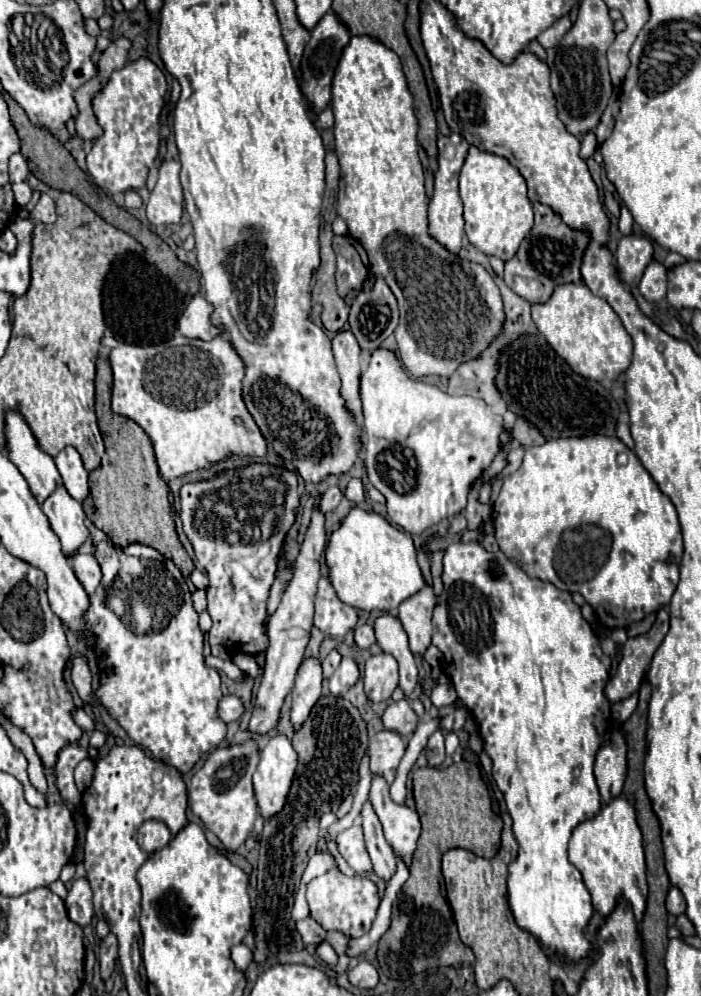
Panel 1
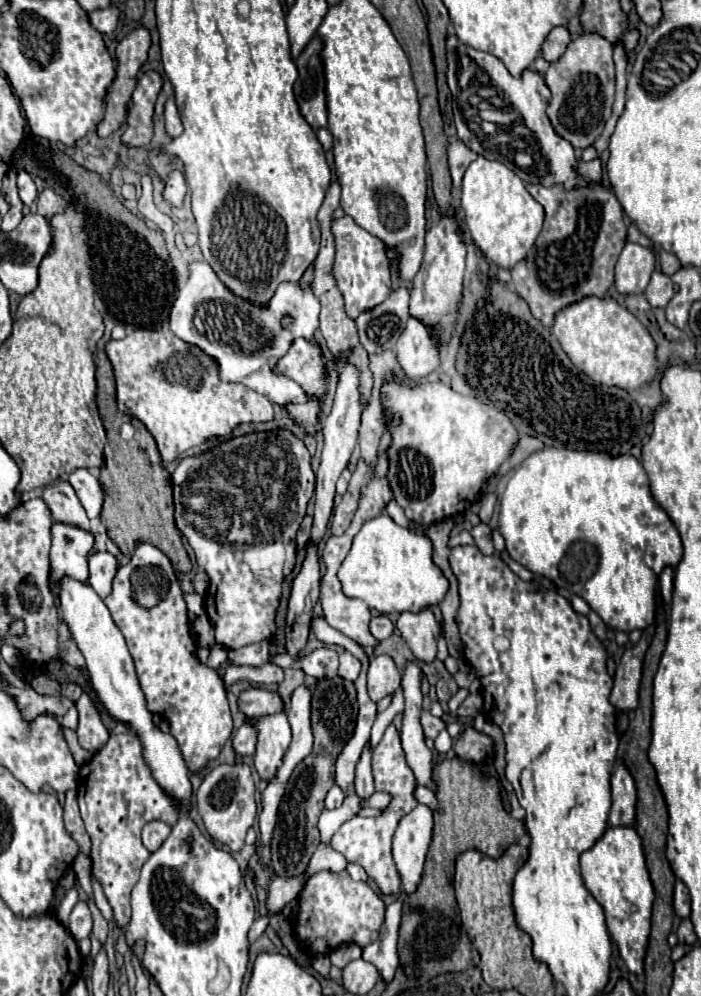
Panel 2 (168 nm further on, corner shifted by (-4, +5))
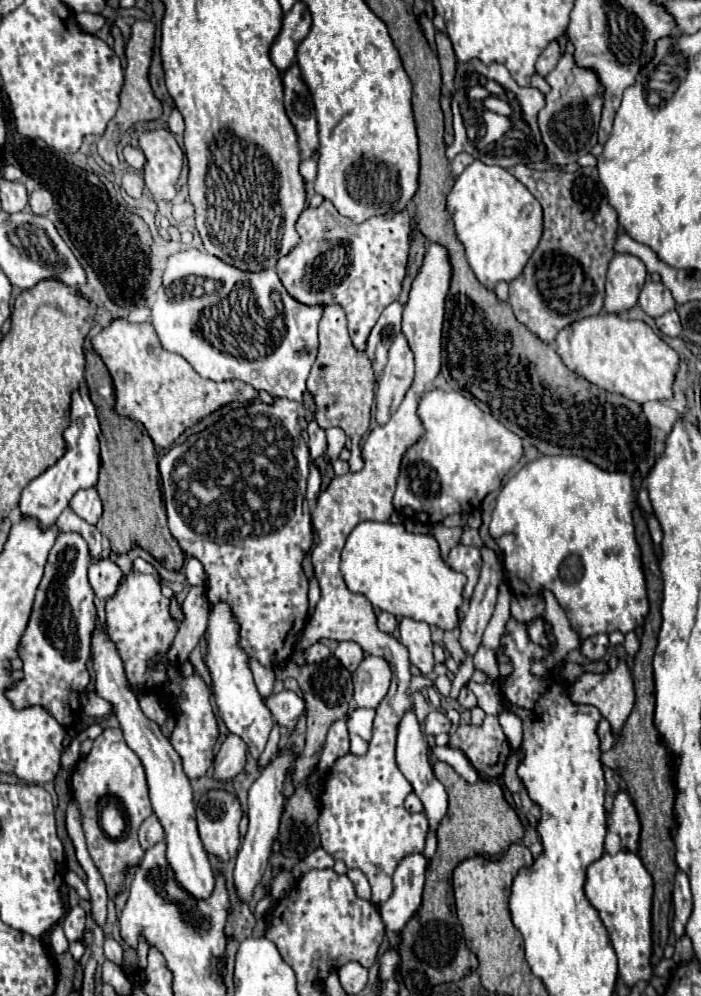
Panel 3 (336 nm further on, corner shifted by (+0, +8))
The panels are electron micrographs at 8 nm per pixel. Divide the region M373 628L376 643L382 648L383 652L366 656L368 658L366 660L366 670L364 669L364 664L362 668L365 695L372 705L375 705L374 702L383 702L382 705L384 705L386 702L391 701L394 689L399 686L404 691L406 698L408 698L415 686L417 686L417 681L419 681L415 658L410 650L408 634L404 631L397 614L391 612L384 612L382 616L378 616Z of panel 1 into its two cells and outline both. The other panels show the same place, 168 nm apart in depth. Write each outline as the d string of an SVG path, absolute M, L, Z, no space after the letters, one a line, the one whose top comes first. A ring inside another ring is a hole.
M384 612L382 616L378 616L373 628L378 646L382 648L382 651L388 652L388 654L392 654L396 658L396 663L399 665L399 688L404 691L404 695L408 698L415 686L417 686L417 681L419 681L415 658L410 650L408 634L404 631L397 614L391 612Z
M384 651L366 657L366 670L364 664L362 668L365 695L372 705L374 702L384 705L391 701L394 689L399 686L399 665L392 654Z

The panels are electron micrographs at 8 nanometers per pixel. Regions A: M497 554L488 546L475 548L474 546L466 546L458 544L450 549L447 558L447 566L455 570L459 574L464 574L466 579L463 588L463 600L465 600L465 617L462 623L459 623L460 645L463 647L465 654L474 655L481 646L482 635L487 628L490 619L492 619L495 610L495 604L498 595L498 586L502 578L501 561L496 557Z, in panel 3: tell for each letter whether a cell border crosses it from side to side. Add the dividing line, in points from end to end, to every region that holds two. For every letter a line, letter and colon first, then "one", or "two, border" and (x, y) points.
A: two, border (480, 549), (481, 564), (479, 578), (469, 601), (465, 604)

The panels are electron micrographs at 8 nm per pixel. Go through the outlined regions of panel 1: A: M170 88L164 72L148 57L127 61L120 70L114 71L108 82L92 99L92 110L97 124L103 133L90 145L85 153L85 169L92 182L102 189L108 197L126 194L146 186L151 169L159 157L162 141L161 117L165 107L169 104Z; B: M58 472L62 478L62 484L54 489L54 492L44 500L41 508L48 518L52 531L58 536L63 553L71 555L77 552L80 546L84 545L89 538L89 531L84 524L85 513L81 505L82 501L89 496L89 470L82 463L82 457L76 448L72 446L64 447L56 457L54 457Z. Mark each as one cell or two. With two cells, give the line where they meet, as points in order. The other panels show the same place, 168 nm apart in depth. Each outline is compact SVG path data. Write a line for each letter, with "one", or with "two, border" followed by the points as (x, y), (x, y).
A: one
B: two, border (62, 483), (65, 489), (81, 502)

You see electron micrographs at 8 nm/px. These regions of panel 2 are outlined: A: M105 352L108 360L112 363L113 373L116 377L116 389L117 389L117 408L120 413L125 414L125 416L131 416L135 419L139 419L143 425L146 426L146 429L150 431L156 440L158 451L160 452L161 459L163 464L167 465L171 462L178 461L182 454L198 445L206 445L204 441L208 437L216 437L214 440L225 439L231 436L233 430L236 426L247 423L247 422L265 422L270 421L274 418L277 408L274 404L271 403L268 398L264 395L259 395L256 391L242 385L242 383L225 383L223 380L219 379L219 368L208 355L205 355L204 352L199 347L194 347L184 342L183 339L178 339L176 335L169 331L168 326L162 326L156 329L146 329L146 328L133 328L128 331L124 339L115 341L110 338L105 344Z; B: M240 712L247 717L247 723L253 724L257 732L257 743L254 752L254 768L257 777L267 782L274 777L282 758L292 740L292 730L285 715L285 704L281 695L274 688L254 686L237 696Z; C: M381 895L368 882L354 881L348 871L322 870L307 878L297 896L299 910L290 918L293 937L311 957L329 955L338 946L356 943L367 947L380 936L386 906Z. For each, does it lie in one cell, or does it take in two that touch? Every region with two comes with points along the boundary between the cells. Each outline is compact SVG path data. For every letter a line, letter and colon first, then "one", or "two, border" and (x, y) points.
A: one
B: two, border (284, 712), (265, 715), (247, 718)
C: one

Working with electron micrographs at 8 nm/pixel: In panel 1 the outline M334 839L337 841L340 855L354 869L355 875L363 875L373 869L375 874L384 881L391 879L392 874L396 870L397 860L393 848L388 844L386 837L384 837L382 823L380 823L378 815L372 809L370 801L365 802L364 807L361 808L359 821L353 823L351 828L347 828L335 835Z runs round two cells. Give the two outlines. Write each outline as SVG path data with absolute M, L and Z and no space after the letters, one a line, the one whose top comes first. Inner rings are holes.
M370 801L365 802L364 807L361 808L359 822L363 827L365 845L373 871L384 881L388 881L396 870L397 860L393 848L384 837L382 823L372 809Z
M359 821L353 823L334 837L340 855L345 858L348 865L354 869L355 875L363 875L373 869L370 855L368 855L363 836L363 827Z

